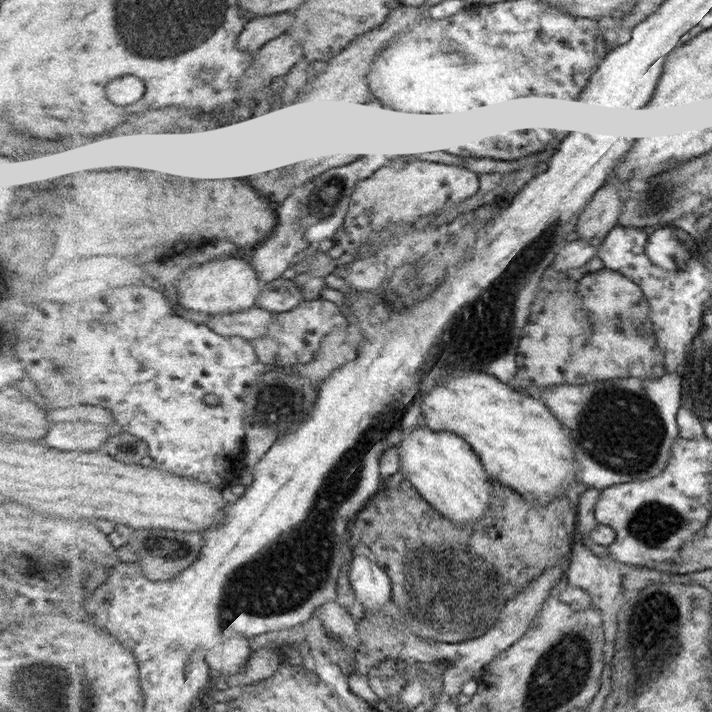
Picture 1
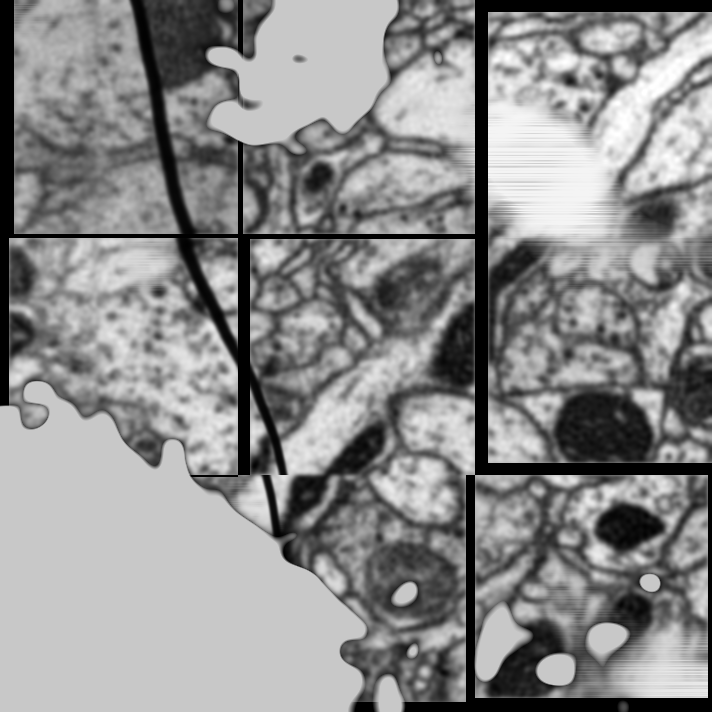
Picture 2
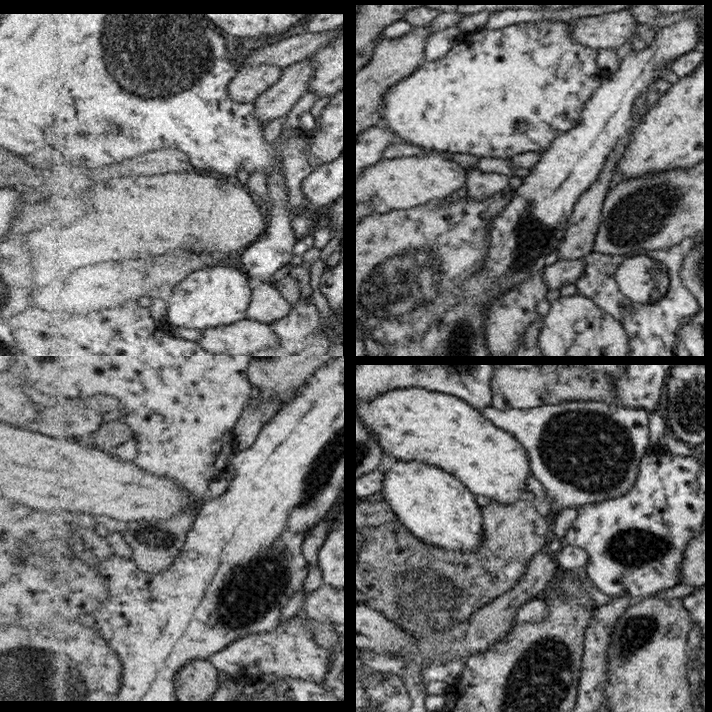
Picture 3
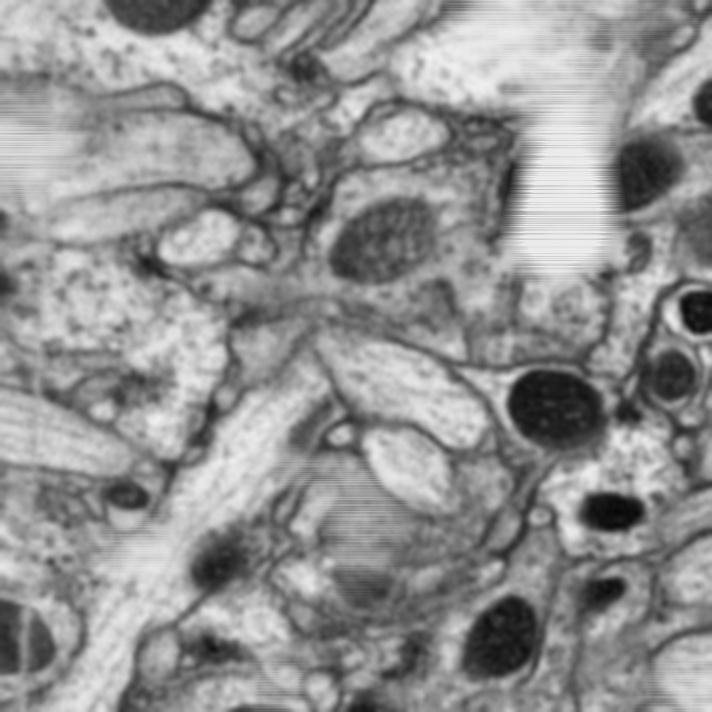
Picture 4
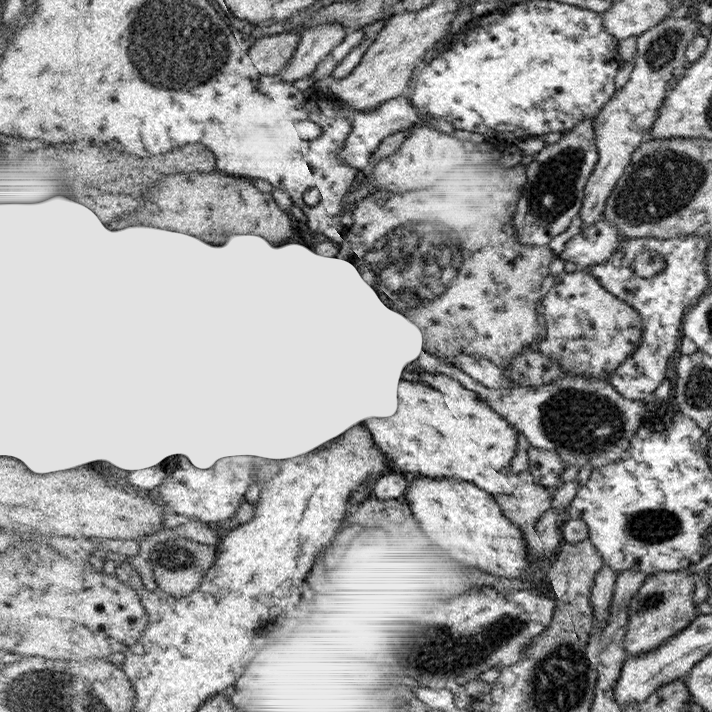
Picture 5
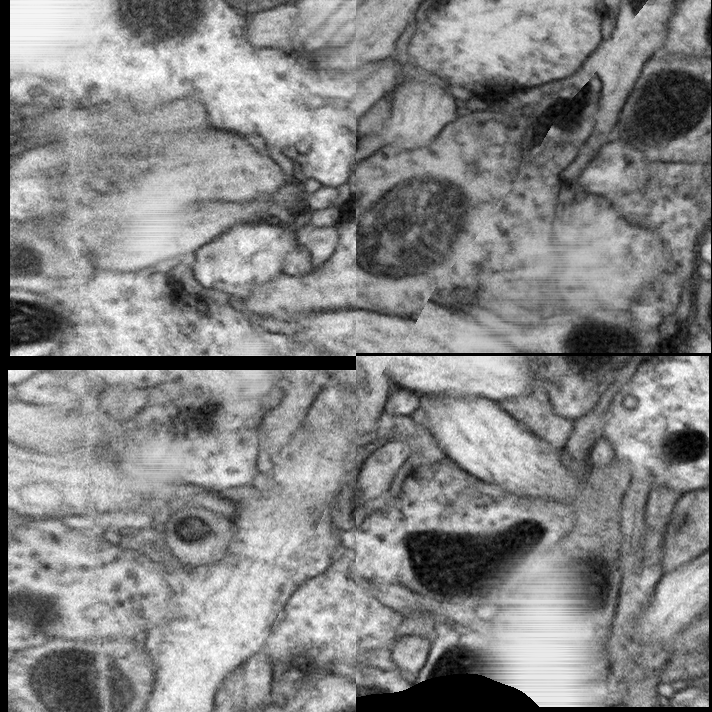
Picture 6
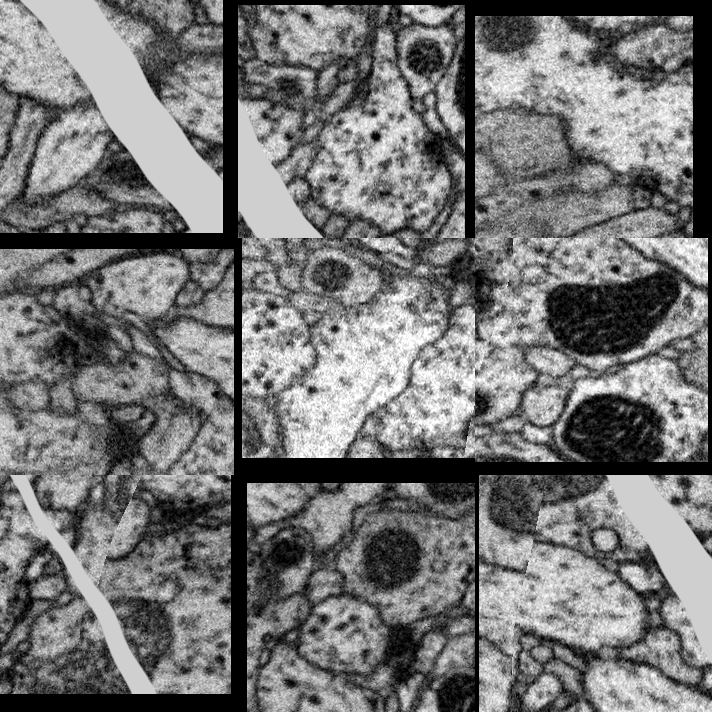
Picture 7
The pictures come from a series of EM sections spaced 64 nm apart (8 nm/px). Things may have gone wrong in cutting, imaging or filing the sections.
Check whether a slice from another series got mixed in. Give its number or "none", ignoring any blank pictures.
none

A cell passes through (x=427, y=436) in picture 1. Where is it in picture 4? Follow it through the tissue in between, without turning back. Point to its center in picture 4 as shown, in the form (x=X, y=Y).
(x=404, y=461)

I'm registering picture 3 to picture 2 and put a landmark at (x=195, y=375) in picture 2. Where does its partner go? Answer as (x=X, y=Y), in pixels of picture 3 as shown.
(x=160, y=366)

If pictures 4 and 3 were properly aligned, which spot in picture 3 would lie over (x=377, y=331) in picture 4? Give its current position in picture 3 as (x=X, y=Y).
(x=401, y=379)

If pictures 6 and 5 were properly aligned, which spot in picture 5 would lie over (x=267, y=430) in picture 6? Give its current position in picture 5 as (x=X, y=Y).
(x=259, y=466)

